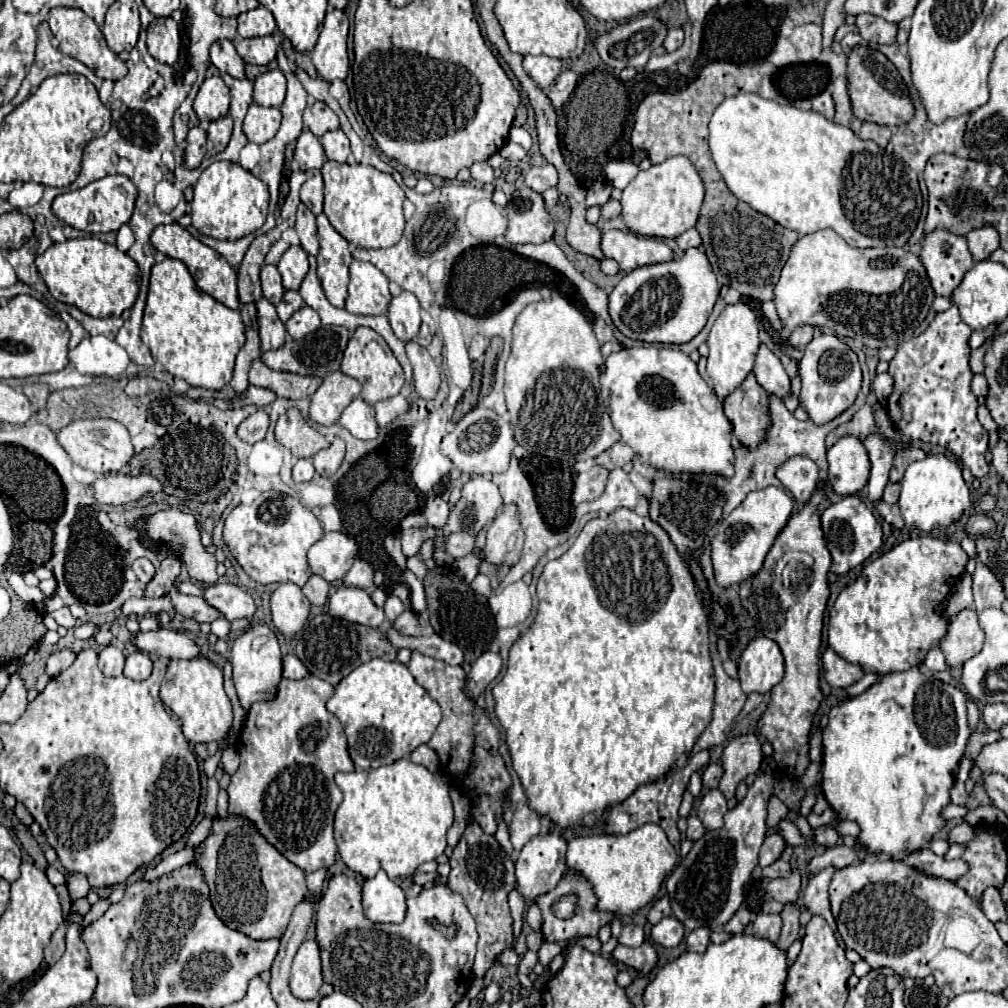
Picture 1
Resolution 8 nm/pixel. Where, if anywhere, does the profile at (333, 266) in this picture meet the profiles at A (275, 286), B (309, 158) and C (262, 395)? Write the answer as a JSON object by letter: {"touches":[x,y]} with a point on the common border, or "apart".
{"A":"apart","B":"apart","C":"apart"}

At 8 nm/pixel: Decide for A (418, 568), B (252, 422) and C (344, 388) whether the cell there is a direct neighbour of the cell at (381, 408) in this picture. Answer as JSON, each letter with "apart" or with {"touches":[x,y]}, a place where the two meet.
{"A":"apart","B":"apart","C":"apart"}

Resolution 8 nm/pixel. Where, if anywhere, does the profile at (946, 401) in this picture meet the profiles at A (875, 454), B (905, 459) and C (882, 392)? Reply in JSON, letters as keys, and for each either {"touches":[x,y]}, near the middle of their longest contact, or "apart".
{"A":{"touches":[891,446]},"B":{"touches":[902,448]},"C":{"touches":[891,387]}}

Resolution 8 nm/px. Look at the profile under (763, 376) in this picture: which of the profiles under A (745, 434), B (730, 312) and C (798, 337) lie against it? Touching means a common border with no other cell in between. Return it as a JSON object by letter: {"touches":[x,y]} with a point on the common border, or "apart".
{"A":{"touches":[760,384]},"B":{"touches":[755,356]},"C":"apart"}

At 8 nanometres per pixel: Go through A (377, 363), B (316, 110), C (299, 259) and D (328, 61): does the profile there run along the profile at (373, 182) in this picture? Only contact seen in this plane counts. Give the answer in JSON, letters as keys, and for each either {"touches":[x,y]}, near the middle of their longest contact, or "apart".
{"A":"apart","B":"apart","C":"apart","D":"apart"}

